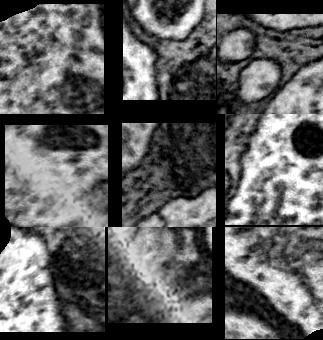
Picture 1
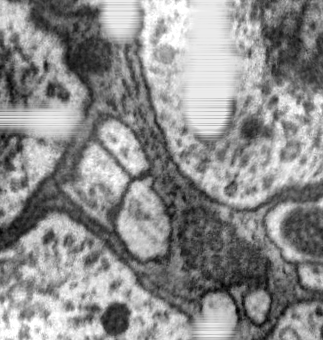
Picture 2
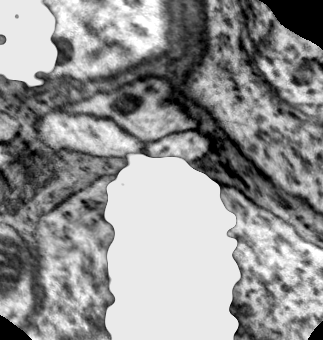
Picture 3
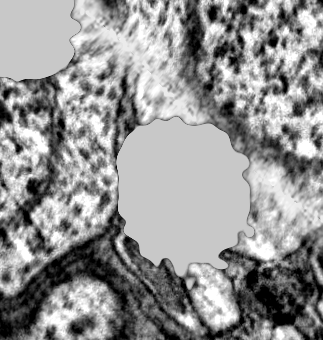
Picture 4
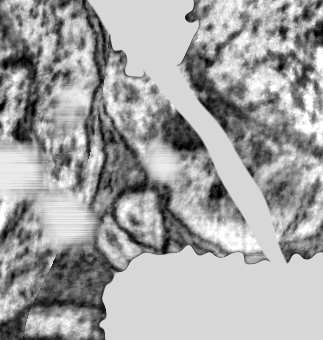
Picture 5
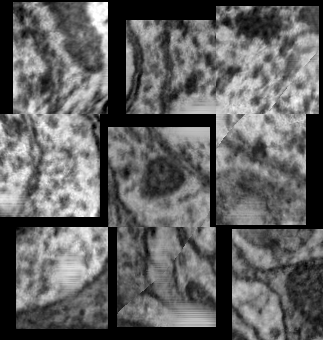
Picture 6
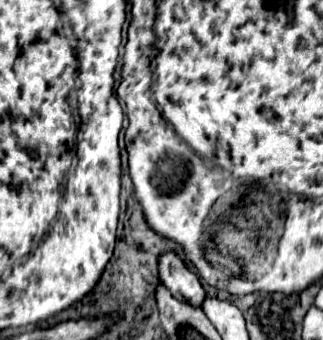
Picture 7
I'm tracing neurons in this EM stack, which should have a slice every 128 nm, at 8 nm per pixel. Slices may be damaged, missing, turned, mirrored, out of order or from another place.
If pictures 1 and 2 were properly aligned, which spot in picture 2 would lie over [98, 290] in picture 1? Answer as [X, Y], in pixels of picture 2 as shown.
[66, 69]

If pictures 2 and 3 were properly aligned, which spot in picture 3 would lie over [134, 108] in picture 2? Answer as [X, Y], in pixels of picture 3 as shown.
[236, 185]

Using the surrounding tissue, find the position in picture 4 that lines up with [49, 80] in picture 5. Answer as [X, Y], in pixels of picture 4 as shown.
[88, 59]

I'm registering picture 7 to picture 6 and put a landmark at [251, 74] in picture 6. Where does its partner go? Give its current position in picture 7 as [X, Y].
[271, 48]

